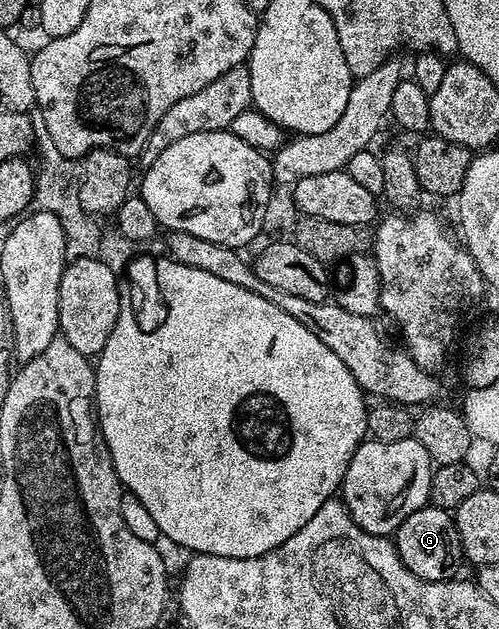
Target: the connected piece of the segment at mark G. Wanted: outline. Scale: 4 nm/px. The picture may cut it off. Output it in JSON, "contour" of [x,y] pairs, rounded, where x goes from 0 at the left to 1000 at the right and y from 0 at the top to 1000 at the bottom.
{"contour":[[[854,801],[842,812],[826,812],[790,849],[786,859],[810,901],[852,924],[900,924],[920,916],[918,903],[930,898],[922,851],[914,844],[908,814]]]}

